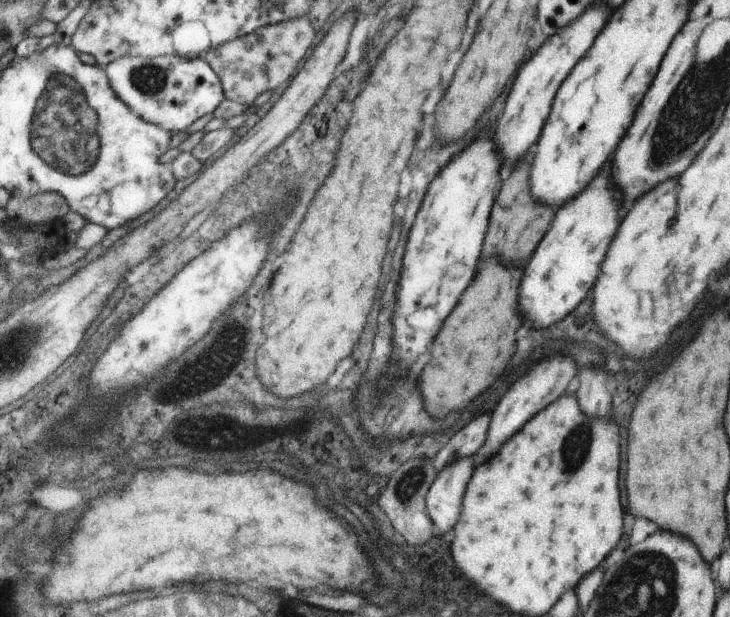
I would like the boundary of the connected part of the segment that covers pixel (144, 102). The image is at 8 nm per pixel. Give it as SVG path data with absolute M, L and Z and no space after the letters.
M160 56L160 58L124 57L106 67L111 85L120 98L148 123L160 125L171 133L185 130L198 118L212 114L225 99L218 75L203 58Z

